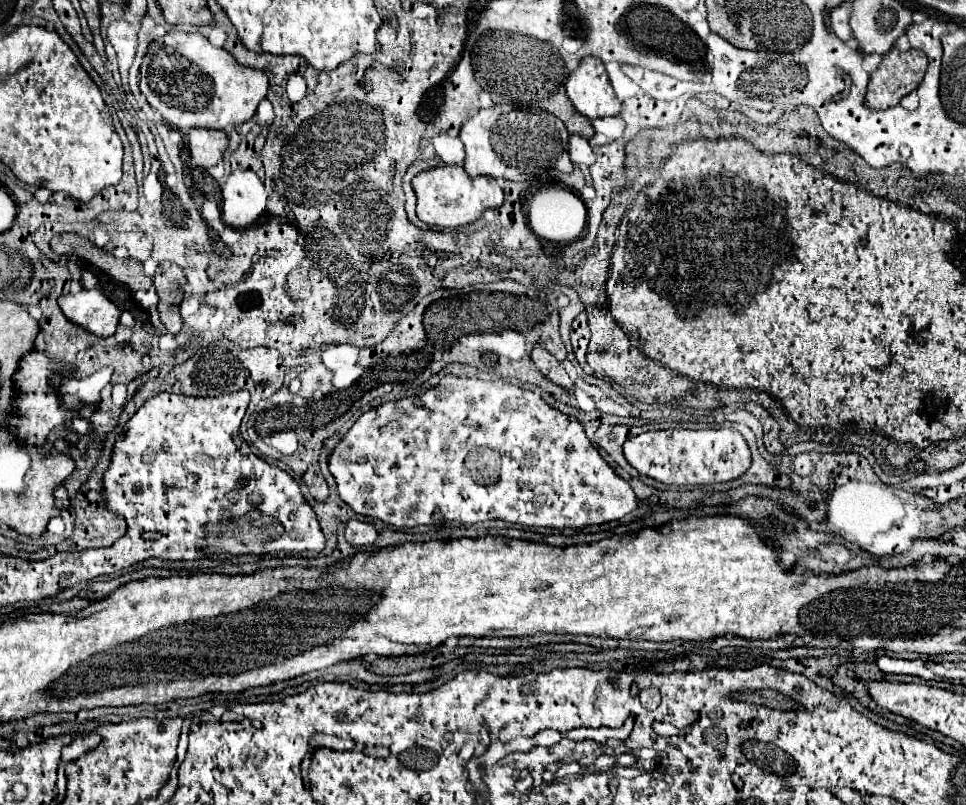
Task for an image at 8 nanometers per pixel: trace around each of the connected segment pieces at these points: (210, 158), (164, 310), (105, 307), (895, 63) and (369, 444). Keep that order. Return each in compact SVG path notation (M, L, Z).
M190 129L188 147L196 165L216 165L228 147L228 137L224 131Z
M162 263L158 265L156 273L154 273L154 289L158 293L158 313L160 313L160 321L164 323L164 327L172 333L178 333L182 329L182 317L180 317L180 301L184 295L184 275L182 269L176 263Z
M82 289L76 295L64 295L58 299L58 305L68 321L80 325L92 335L110 337L118 327L120 311L100 289Z
M892 47L882 57L880 67L872 73L864 105L878 111L898 105L904 95L914 91L924 79L928 57L922 51L900 51Z
M446 375L424 395L370 409L330 455L330 473L338 483L342 501L360 515L400 529L434 525L436 517L464 525L502 519L528 527L582 529L618 521L634 511L638 501L632 487L592 447L580 421L552 409L540 393L538 387L532 393L504 379L480 381Z

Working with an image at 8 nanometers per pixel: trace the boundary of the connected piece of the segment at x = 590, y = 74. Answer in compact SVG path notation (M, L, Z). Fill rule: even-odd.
M584 57L566 83L572 105L588 119L620 113L620 101L614 95L604 63L596 57Z

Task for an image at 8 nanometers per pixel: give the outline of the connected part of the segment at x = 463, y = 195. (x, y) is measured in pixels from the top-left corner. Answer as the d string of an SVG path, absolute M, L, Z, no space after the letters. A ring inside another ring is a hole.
M440 165L432 171L424 171L412 179L414 193L418 197L416 215L420 221L438 227L466 227L480 219L486 209L496 209L504 203L504 191L496 179L476 177L470 179L460 165Z

